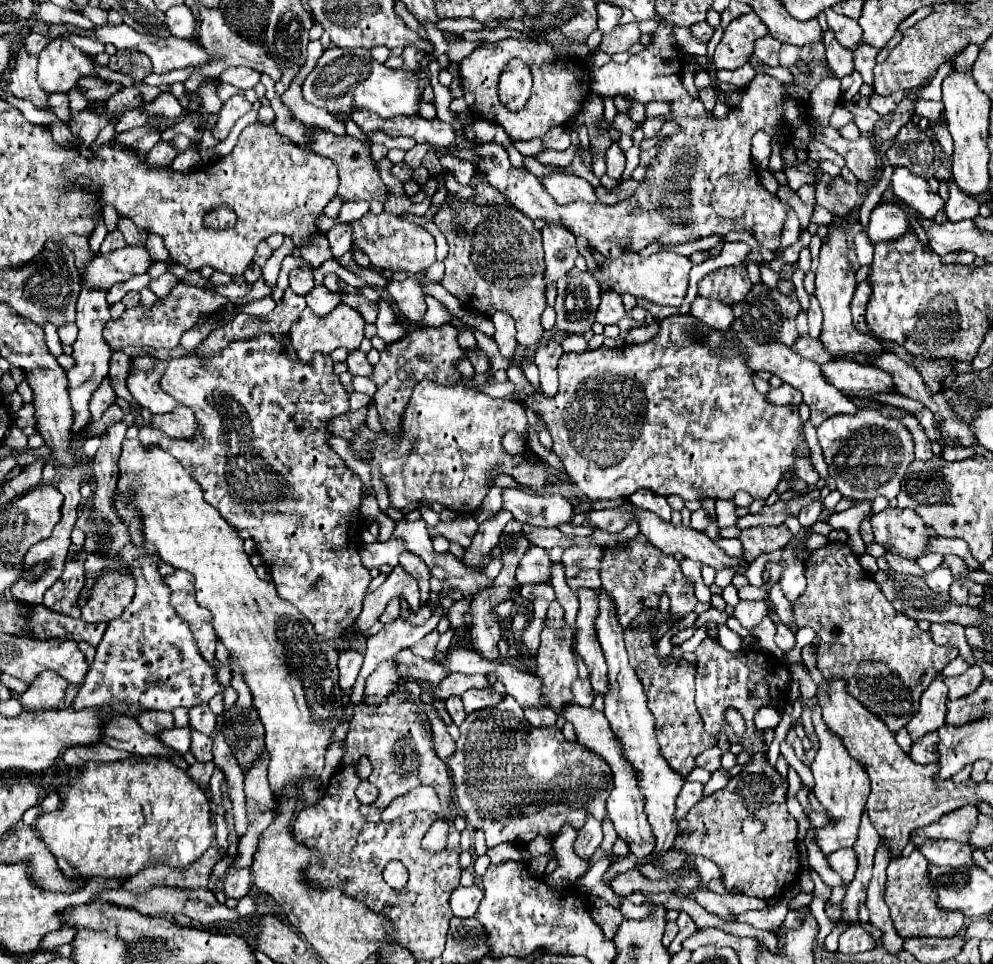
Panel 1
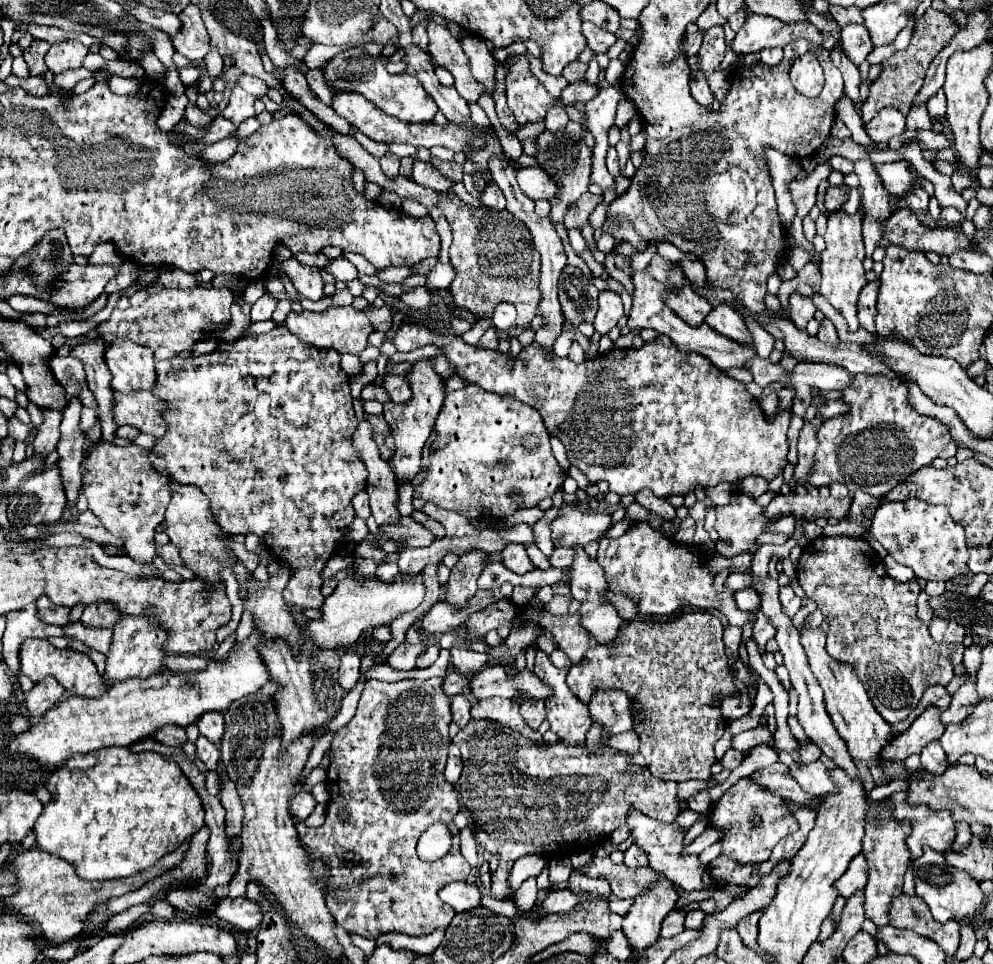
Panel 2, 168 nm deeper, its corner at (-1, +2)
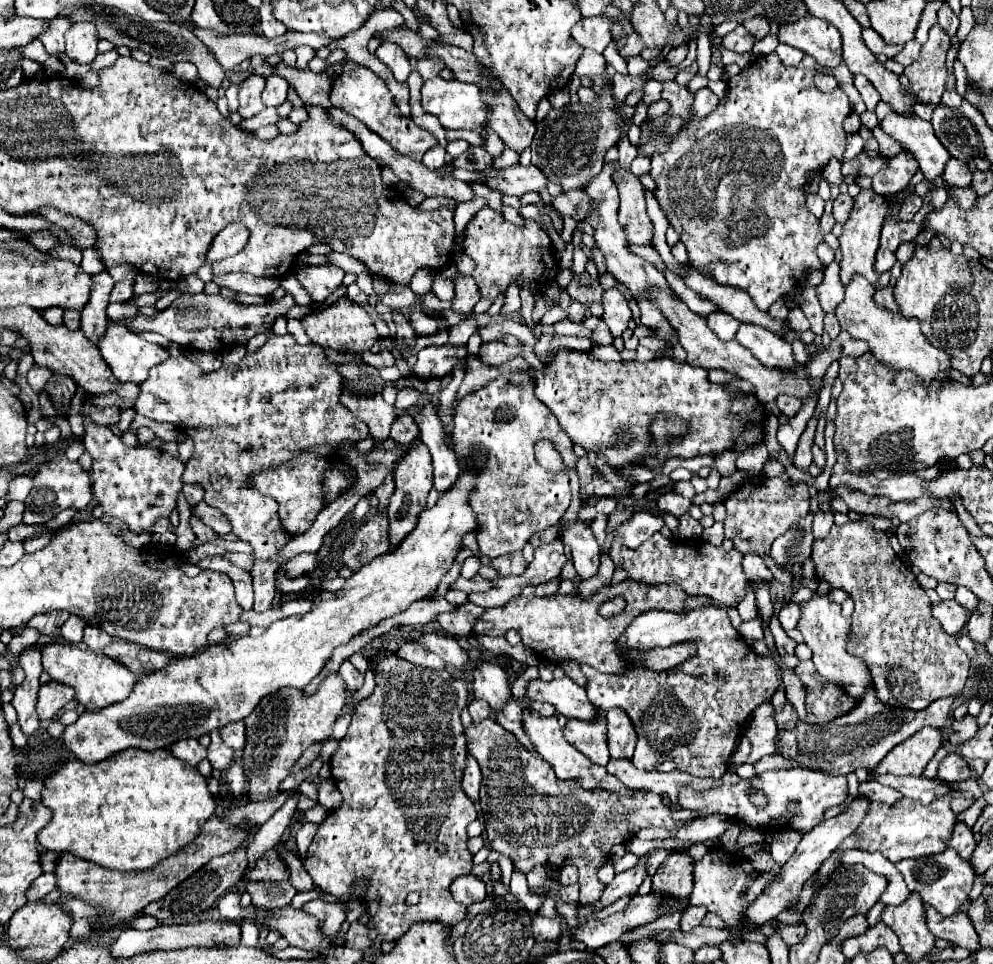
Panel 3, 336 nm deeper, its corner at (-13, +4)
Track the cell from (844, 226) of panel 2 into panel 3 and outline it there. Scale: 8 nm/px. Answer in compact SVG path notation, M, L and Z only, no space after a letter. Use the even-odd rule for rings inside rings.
M862 189L856 199L854 199L854 207L850 211L850 219L844 223L844 231L840 235L840 249L844 253L842 257L842 271L840 271L840 279L844 285L848 285L848 281L852 279L852 275L864 275L872 285L876 285L878 275L874 273L874 259L876 259L876 251L878 251L878 241L880 241L880 229L882 223L888 215L888 201L886 197L874 193L872 189Z

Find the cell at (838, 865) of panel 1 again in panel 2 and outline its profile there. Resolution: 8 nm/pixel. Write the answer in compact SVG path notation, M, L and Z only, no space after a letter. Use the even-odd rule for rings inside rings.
M860 853L848 867L848 871L836 881L836 889L840 895L844 895L846 899L856 891L856 889L864 889L866 885L866 877L868 877L868 865L864 861L864 855Z

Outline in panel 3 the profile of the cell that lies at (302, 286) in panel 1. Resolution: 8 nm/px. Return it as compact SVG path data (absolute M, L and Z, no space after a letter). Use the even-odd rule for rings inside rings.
M316 265L316 267L304 267L296 273L296 279L302 283L302 287L310 293L314 301L324 301L336 287L342 285L344 271L336 265Z

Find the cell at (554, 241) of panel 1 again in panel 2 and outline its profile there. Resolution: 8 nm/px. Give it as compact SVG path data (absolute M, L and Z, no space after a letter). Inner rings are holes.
M570 121L566 125L566 129L562 129L562 131L556 131L556 133L544 131L544 133L540 133L538 139L536 139L536 143L538 143L538 155L536 155L536 159L538 159L540 167L544 171L548 171L554 179L558 179L560 185L562 185L560 197L554 197L554 201L552 201L552 213L550 213L550 221L558 225L558 223L564 221L564 215L570 209L570 205L582 193L588 191L590 167L592 167L592 161L590 161L592 151L582 141L582 125L574 123L574 121Z

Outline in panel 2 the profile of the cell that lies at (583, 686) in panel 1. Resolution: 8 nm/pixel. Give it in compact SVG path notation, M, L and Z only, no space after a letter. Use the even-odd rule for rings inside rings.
M696 609L678 617L674 621L652 621L652 619L632 619L624 623L624 633L620 641L616 641L616 649L604 649L604 645L596 645L586 653L582 663L572 665L568 671L568 687L572 693L588 703L596 689L622 689L632 699L640 703L646 713L646 721L636 725L636 733L640 737L640 753L646 759L646 765L652 775L666 781L688 781L688 779L708 779L710 767L716 761L714 743L724 735L726 719L720 713L718 705L708 705L712 701L712 693L732 693L734 683L728 675L726 653L722 643L722 623L706 609Z

